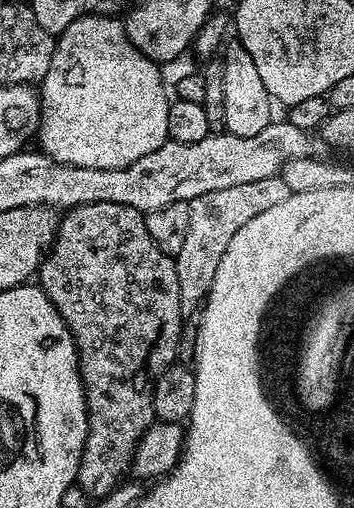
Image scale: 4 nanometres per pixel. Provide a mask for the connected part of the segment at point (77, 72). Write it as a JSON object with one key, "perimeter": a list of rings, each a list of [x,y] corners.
{"perimeter":[[[84,16],[67,30],[63,30],[56,37],[51,54],[51,66],[47,74],[39,81],[39,95],[41,97],[41,123],[37,126],[35,137],[40,151],[44,152],[55,162],[60,164],[70,164],[71,166],[87,166],[95,170],[119,170],[131,166],[131,162],[139,162],[139,158],[144,158],[151,154],[151,150],[159,150],[169,140],[169,131],[167,130],[167,110],[171,103],[171,96],[165,93],[165,84],[161,81],[161,72],[158,61],[148,60],[141,51],[129,40],[129,35],[125,32],[125,25],[120,19],[113,16]]]}

